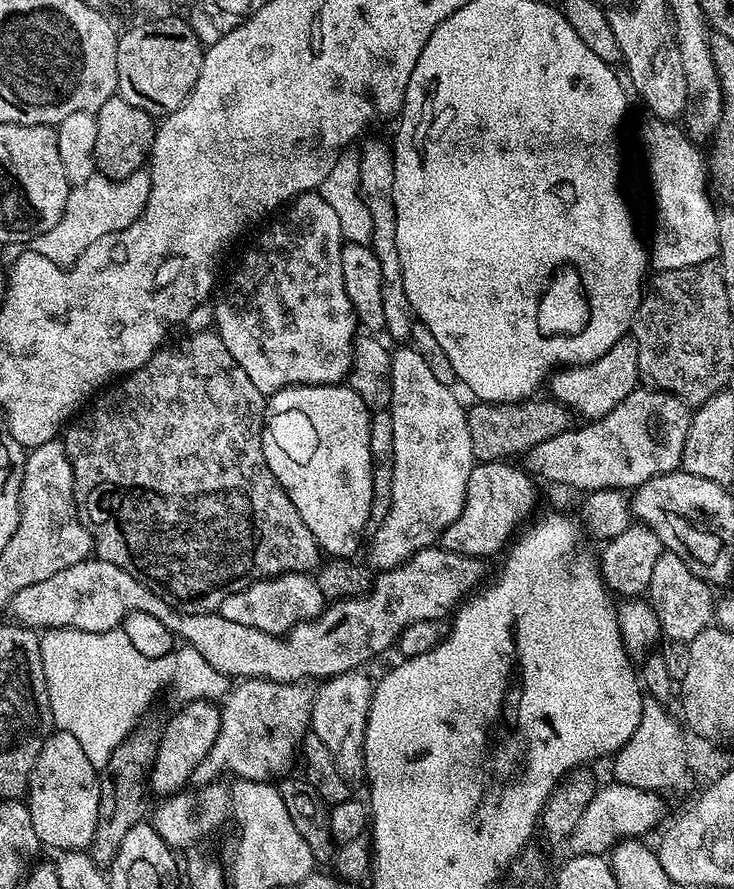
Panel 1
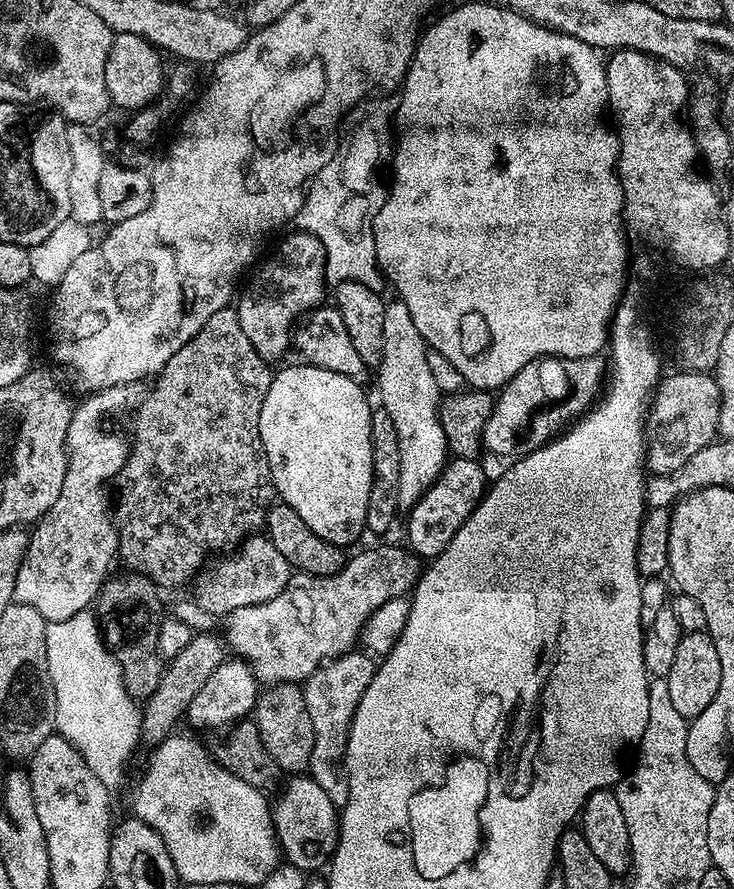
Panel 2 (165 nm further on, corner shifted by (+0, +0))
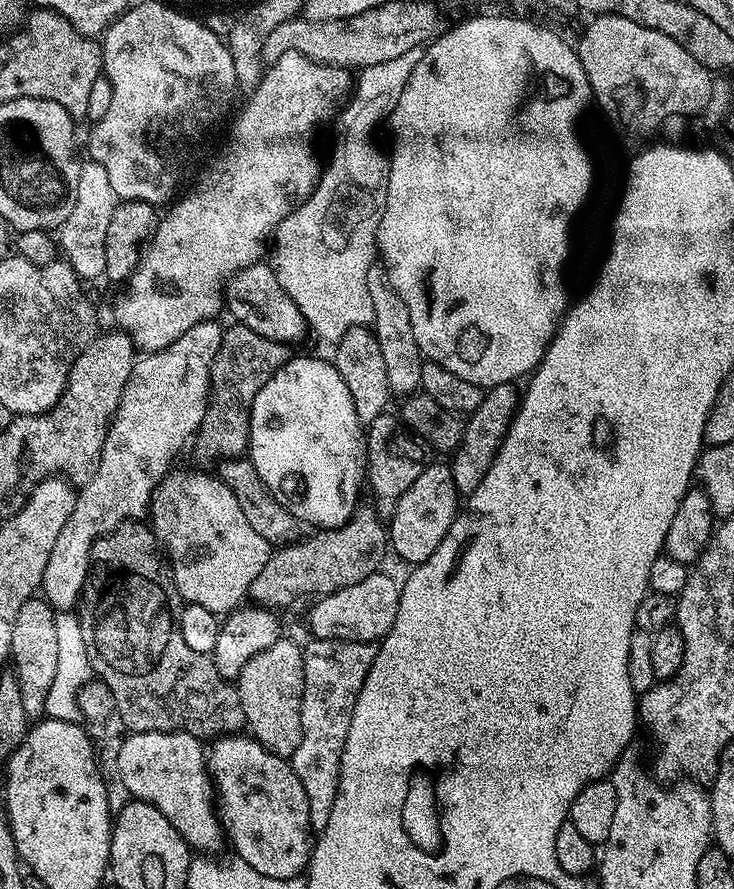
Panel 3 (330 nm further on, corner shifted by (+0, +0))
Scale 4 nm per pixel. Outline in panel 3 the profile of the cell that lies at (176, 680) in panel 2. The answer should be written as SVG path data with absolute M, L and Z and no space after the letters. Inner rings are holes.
M372 506L357 507L355 514L342 526L322 528L313 533L313 536L305 535L295 544L277 547L269 555L258 578L250 582L247 599L253 605L281 610L303 596L329 596L331 592L354 586L354 582L362 582L362 578L370 578L370 574L381 571L384 551L387 553L390 548L385 521Z

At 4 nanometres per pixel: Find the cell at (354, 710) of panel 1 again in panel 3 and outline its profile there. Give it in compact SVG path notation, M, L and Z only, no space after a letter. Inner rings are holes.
M312 638L309 641L309 644L303 645L302 742L298 742L298 750L294 750L290 763L294 774L298 774L298 782L302 782L302 790L306 790L306 802L310 802L310 826L313 833L318 834L326 826L326 822L330 822L330 810L334 810L334 798L338 794L338 782L340 781L342 750L346 746L346 734L350 734L350 718L354 718L354 706L358 702L362 682L366 682L366 674L372 668L377 645L350 642L349 640Z

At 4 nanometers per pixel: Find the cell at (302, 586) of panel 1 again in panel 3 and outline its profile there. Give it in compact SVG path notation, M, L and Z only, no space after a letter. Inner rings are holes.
M179 466L173 467L152 489L151 516L152 533L166 549L181 601L206 606L206 610L217 614L230 613L245 603L250 582L254 582L254 578L258 578L258 573L262 571L262 566L266 566L270 545L266 538L255 532L250 522L246 522L246 514L242 514L238 498L230 494L230 486L226 486L215 475L207 476L204 472L187 472Z

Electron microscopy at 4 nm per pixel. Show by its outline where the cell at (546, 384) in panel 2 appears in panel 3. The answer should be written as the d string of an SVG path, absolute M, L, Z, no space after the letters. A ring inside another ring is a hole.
M511 383L487 389L482 398L482 406L478 406L478 410L471 412L464 420L462 442L450 456L454 486L461 497L468 497L478 486L478 482L486 478L486 470L490 470L492 459L500 451L500 444L504 441L512 417L516 414L516 405L520 403L521 393L518 388L516 392L516 387L515 383Z

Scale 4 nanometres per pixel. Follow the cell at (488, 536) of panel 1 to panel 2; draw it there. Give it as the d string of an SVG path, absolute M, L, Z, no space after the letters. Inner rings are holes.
M461 456L449 459L437 480L426 489L420 500L407 513L408 541L406 544L417 556L434 558L442 554L450 538L458 534L462 522L470 518L470 514L476 509L477 502L484 497L486 491L486 479L484 480L480 463L479 459L467 460Z

